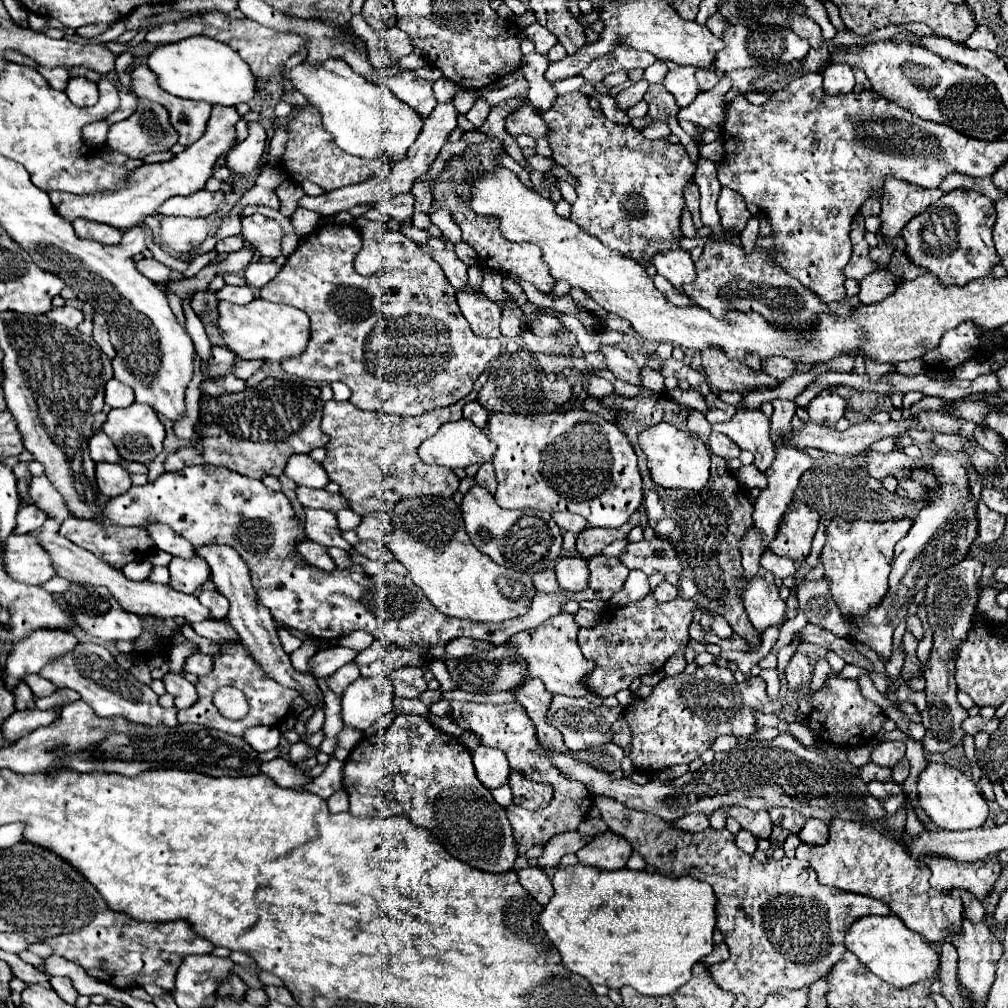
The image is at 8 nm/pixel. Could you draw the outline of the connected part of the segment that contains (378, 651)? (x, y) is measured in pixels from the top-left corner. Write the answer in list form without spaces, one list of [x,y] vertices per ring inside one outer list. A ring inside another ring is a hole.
[[[375,640],[367,650],[363,650],[363,652],[359,652],[359,654],[357,654],[355,662],[357,662],[359,666],[369,664],[369,662],[377,662],[379,658],[383,658],[383,656],[385,656],[385,652],[387,652],[387,648],[383,648],[383,644],[379,644],[379,640]]]

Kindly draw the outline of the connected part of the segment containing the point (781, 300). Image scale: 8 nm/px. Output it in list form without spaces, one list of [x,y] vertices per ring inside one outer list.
[[[713,242],[707,244],[701,258],[697,260],[697,278],[691,284],[683,286],[683,292],[701,308],[707,308],[713,316],[723,316],[723,308],[739,308],[739,312],[759,312],[767,316],[767,320],[775,320],[775,324],[811,324],[815,320],[815,312],[829,312],[829,306],[819,300],[809,288],[791,280],[779,266],[771,266],[767,260],[773,258],[767,250],[755,248],[751,256],[745,254],[743,248],[733,246],[729,242]]]

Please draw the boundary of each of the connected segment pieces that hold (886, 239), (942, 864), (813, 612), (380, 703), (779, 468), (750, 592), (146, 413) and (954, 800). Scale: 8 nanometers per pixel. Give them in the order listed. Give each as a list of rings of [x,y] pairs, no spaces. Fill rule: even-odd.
[[[885,180],[883,200],[881,200],[881,230],[879,236],[883,242],[876,247],[871,247],[870,258],[881,266],[886,267],[893,252],[895,252],[895,238],[899,236],[901,228],[915,218],[919,212],[943,196],[941,190],[925,190],[915,188],[913,184],[903,184],[899,180]]]
[[[935,856],[921,858],[929,870],[931,870],[931,886],[941,890],[941,892],[951,892],[951,890],[967,890],[971,892],[977,900],[987,898],[995,882],[1001,876],[1001,864],[991,856],[989,860],[981,860],[975,864],[955,864],[955,860],[935,860]]]
[[[819,578],[813,582],[803,582],[797,590],[799,610],[811,620],[839,638],[851,638],[851,622],[843,618],[837,604],[833,602],[827,578]]]
[[[359,676],[359,680],[345,690],[341,706],[343,722],[347,726],[367,730],[379,716],[393,710],[393,686],[385,676]]]
[[[779,448],[777,450],[777,458],[773,462],[773,466],[767,470],[767,482],[769,486],[765,490],[761,490],[757,502],[753,504],[753,526],[763,534],[763,550],[769,550],[771,540],[777,534],[777,528],[783,520],[783,514],[787,512],[791,500],[793,500],[793,492],[799,484],[801,474],[813,464],[813,458],[809,458],[803,450],[799,448]]]
[[[755,576],[753,580],[743,580],[741,590],[745,612],[759,634],[769,626],[781,626],[785,620],[785,602],[777,594],[777,586],[765,582],[765,578]]]
[[[133,402],[127,408],[113,408],[107,416],[107,422],[103,424],[103,432],[113,440],[117,452],[127,462],[141,462],[149,464],[157,458],[157,454],[163,450],[163,438],[165,438],[165,426],[155,416],[155,410],[147,404]]]
[[[931,762],[919,776],[917,782],[917,796],[919,806],[925,810],[925,814],[935,822],[941,830],[971,830],[979,828],[987,820],[987,800],[981,796],[981,790],[977,788],[971,778],[967,778],[961,770],[949,768],[945,764]]]

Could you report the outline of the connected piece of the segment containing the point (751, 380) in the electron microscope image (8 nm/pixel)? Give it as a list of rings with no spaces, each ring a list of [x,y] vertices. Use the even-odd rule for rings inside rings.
[[[701,352],[703,370],[717,392],[751,392],[753,388],[777,388],[779,380],[765,372],[755,372],[745,364],[731,364],[723,352]]]

